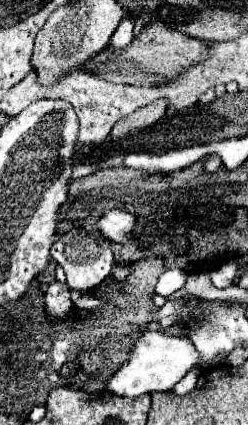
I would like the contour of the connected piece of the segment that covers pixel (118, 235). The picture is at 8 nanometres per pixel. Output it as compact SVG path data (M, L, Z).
M120 209L108 211L98 221L98 229L104 235L108 235L108 239L112 239L116 243L122 243L122 245L130 243L134 227L136 227L136 217L130 215L130 213L124 213Z

